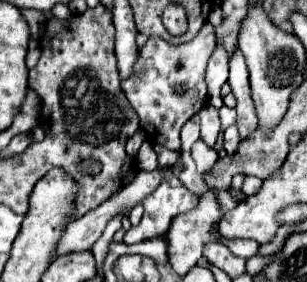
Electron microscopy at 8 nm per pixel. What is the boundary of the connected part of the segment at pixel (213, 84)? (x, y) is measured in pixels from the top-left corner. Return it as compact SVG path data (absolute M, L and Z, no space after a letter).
M216 46L214 54L210 56L208 70L206 70L206 84L208 84L208 102L216 108L222 106L220 88L228 80L228 56L222 46Z

